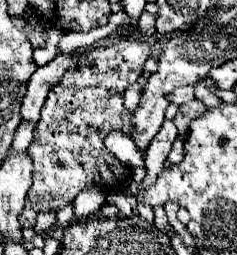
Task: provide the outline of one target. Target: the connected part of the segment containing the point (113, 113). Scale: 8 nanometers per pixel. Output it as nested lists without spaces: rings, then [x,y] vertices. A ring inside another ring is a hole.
[[[121,36],[121,40],[115,40],[111,46],[93,48],[87,52],[79,52],[79,66],[77,70],[67,70],[59,84],[55,84],[41,108],[41,120],[37,122],[37,128],[33,132],[33,142],[27,150],[29,158],[33,160],[33,186],[27,196],[27,206],[23,208],[19,222],[23,228],[33,228],[35,218],[43,210],[61,210],[65,208],[81,190],[89,190],[99,186],[101,190],[111,190],[113,194],[123,192],[131,182],[131,170],[123,166],[111,154],[103,140],[111,130],[123,130],[125,134],[131,134],[133,126],[133,112],[129,112],[123,106],[123,94],[129,84],[135,84],[137,78],[143,74],[143,64],[151,56],[151,48],[145,38],[129,38]]]

